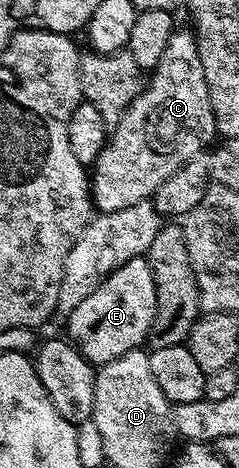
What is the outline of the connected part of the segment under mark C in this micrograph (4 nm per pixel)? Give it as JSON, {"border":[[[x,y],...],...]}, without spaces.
{"border":[[[176,31],[165,47],[165,55],[161,55],[161,63],[155,65],[143,92],[131,100],[131,106],[124,109],[119,124],[110,130],[107,145],[90,170],[89,184],[94,208],[99,213],[112,213],[121,211],[121,207],[133,207],[133,203],[148,200],[157,191],[157,187],[161,187],[161,183],[173,175],[173,171],[200,156],[204,152],[203,148],[211,140],[215,141],[216,137],[209,87],[205,83],[205,71],[201,67],[194,32]]]}

